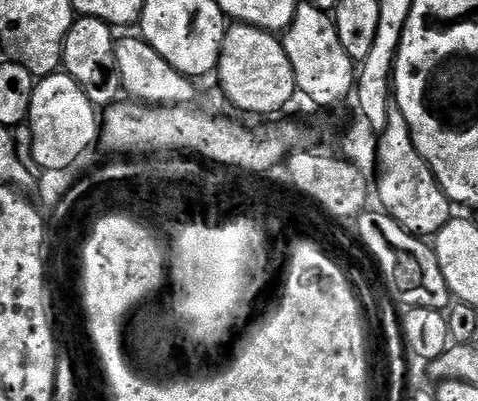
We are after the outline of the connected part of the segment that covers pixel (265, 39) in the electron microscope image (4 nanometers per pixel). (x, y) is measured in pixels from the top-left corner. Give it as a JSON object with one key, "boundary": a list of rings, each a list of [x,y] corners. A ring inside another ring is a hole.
{"boundary":[[[232,24],[226,33],[219,58],[217,76],[228,99],[239,109],[255,115],[269,115],[281,110],[293,97],[296,98],[298,87],[296,74],[285,54],[282,40],[272,32],[259,30],[247,24]]]}

